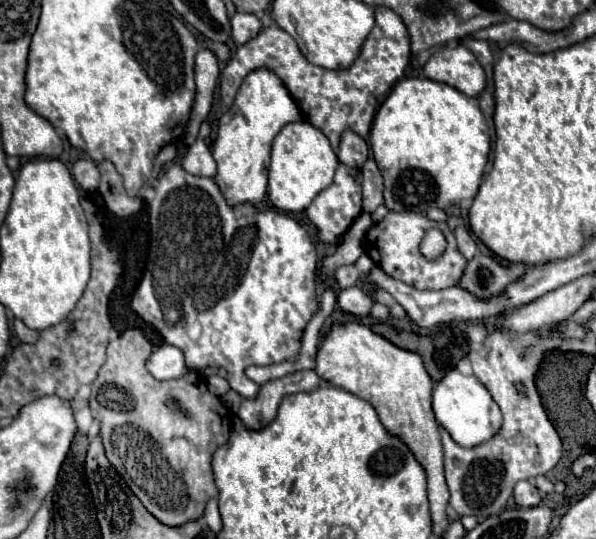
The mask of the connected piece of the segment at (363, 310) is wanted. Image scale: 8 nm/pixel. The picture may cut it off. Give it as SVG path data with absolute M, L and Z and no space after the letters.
M349 287L339 293L339 307L353 315L367 315L373 307L373 299L365 295L359 287Z

